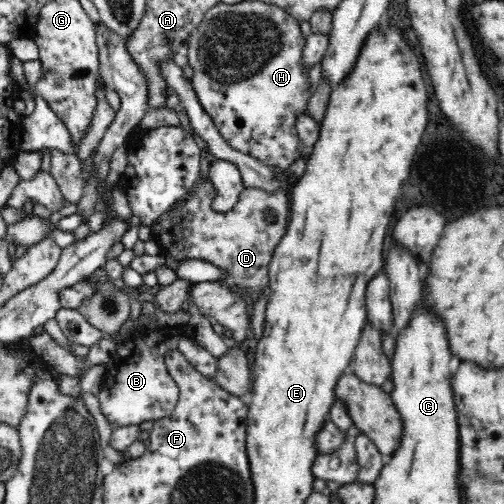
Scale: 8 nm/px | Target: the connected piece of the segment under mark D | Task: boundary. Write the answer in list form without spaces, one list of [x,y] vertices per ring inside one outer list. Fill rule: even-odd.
[[[199,174],[198,181],[188,193],[152,226],[153,240],[159,243],[161,255],[168,253],[179,266],[190,259],[204,260],[220,268],[225,277],[218,283],[240,295],[251,313],[259,298],[271,290],[269,265],[276,246],[288,230],[291,200],[282,188],[268,192],[259,186],[244,187],[232,210],[222,214],[210,208],[216,195],[216,187],[209,177],[203,178]]]

